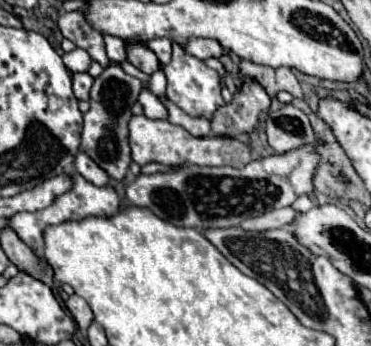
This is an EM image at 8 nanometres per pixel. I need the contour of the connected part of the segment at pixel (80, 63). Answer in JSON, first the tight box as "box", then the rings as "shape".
{"box":[63,49,91,71],"shape":[[[81,49],[71,51],[71,55],[65,55],[63,61],[67,63],[67,67],[69,67],[71,71],[87,71],[87,69],[89,69],[89,63],[91,63],[89,55],[87,55],[85,51],[81,51]]]}

